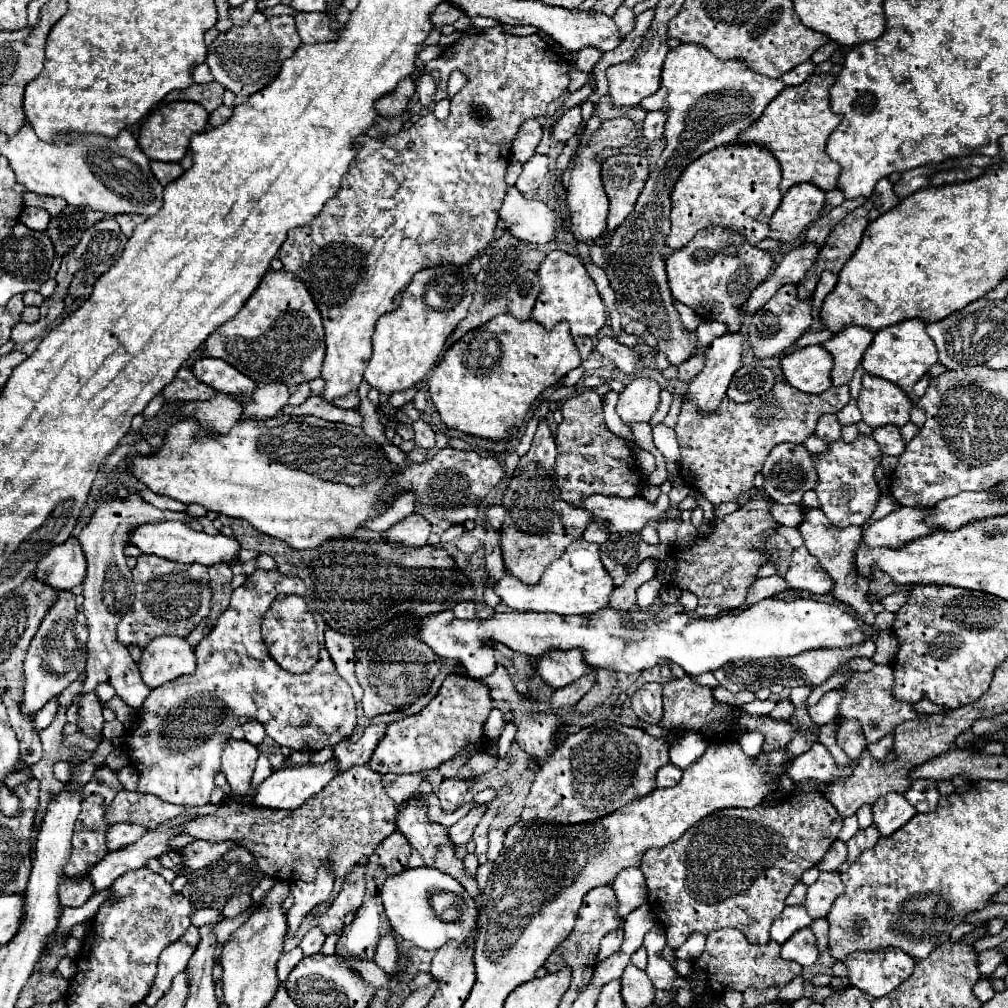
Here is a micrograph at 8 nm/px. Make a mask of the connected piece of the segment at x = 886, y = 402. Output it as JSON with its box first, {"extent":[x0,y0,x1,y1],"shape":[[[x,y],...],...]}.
{"extent":[857,374,913,428],"shape":[[[865,374],[857,406],[863,414],[863,420],[871,428],[879,428],[885,424],[901,428],[909,422],[909,410],[913,402],[897,384],[889,384],[887,380]]]}

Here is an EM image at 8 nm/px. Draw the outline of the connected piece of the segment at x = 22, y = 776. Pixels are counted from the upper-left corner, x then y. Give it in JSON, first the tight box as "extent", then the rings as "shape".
{"extent":[5,766,33,788],"shape":[[[25,766],[23,770],[9,774],[9,776],[7,776],[7,780],[5,780],[5,784],[7,784],[7,786],[11,786],[11,788],[15,788],[17,784],[21,784],[21,782],[27,782],[27,780],[31,780],[31,778],[33,778],[33,774],[31,774],[31,768],[29,768],[29,766]]]}

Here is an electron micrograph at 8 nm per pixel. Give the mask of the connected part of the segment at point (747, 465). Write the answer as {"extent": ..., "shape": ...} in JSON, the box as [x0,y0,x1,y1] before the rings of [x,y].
{"extent":[675,382,851,504],"shape":[[[787,382],[775,384],[767,396],[747,404],[737,404],[723,398],[717,412],[699,416],[697,410],[685,402],[675,426],[677,442],[681,446],[679,472],[681,478],[711,504],[731,502],[741,492],[753,488],[753,478],[761,470],[767,454],[781,442],[803,444],[815,432],[815,424],[823,414],[837,414],[851,400],[849,386],[831,386],[823,394],[809,396]]]}

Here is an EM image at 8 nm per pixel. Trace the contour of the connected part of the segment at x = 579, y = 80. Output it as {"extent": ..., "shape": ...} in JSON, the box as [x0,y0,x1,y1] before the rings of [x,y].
{"extent":[569,62,589,92],"shape":[[[571,62],[571,68],[569,68],[569,76],[571,76],[571,84],[569,84],[569,90],[571,90],[571,92],[577,90],[577,88],[581,88],[581,86],[589,80],[589,74],[583,74],[583,72],[575,70],[573,62]]]}

